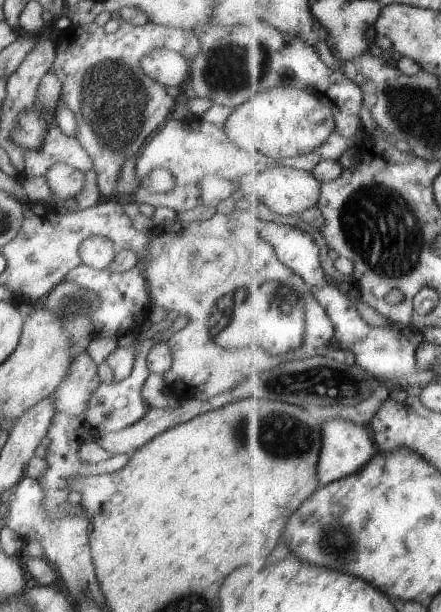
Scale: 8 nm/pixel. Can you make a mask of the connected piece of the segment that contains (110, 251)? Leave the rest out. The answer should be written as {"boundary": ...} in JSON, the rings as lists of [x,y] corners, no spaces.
{"boundary":[[[97,234],[88,235],[85,239],[82,239],[77,246],[77,251],[81,264],[98,270],[105,270],[114,258],[117,249],[110,239]]]}

